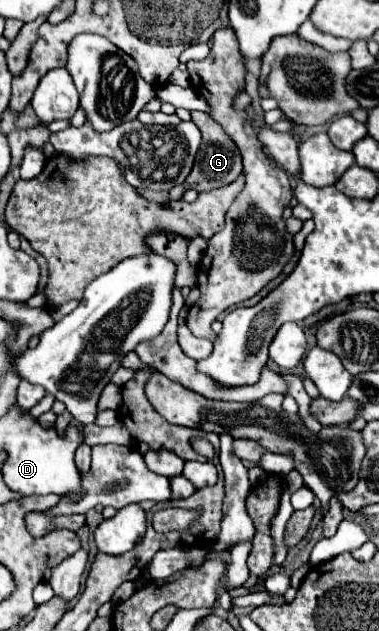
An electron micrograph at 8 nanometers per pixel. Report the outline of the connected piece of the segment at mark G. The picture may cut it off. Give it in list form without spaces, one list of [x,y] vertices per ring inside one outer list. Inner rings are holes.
[[[192,111],[192,121],[202,131],[202,145],[198,149],[192,173],[188,175],[188,181],[182,185],[184,191],[196,189],[198,193],[202,193],[202,191],[212,191],[212,189],[230,185],[242,173],[242,155],[240,155],[236,143],[226,135],[226,131],[220,127],[220,123],[216,123],[208,113]]]

